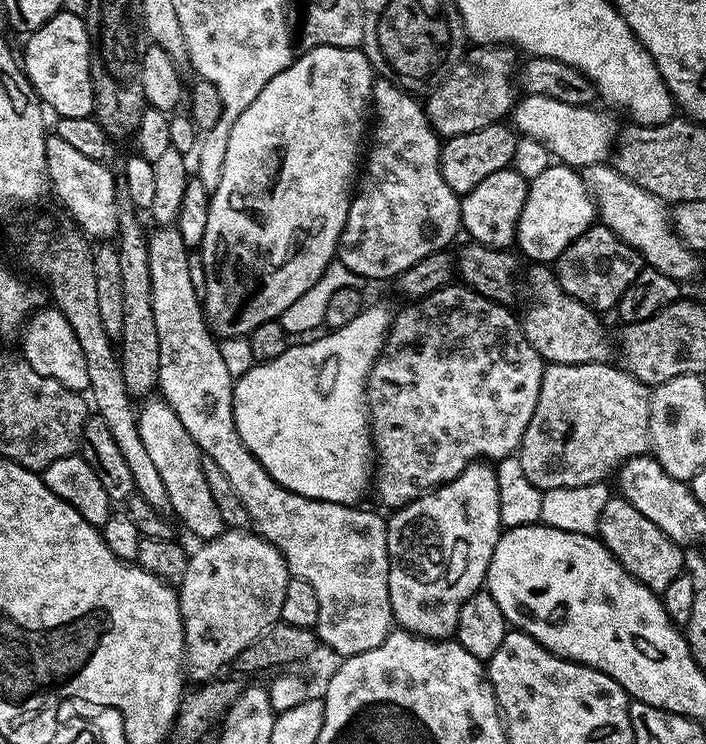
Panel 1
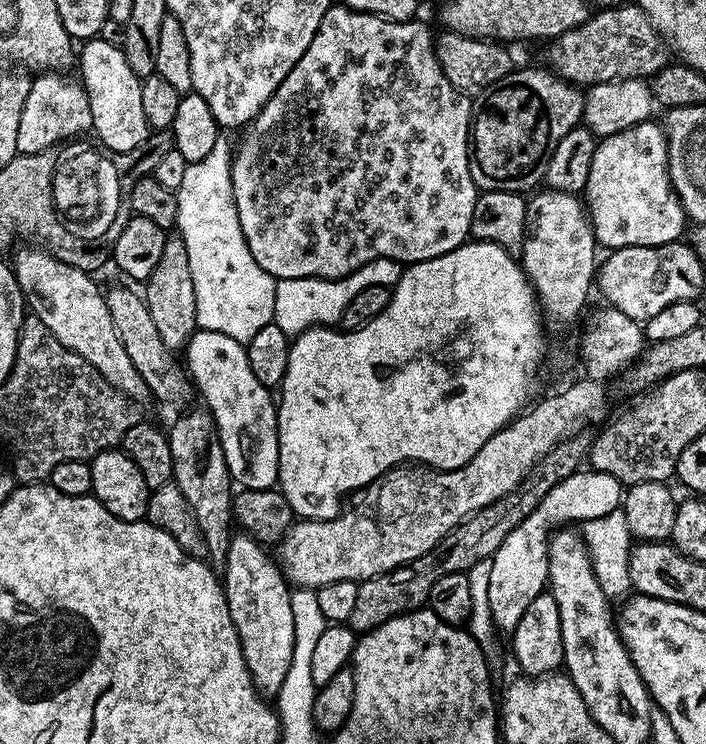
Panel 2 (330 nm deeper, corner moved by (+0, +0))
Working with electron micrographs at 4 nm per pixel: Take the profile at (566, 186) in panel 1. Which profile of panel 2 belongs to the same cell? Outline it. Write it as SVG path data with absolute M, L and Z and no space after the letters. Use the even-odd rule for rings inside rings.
M652 123L635 124L618 134L603 137L596 145L594 162L590 162L590 178L582 196L586 201L588 218L592 221L596 243L601 249L626 246L657 248L663 244L677 243L683 237L680 235L686 225L686 213L672 189L672 179L668 173L668 139L663 127L659 123Z

